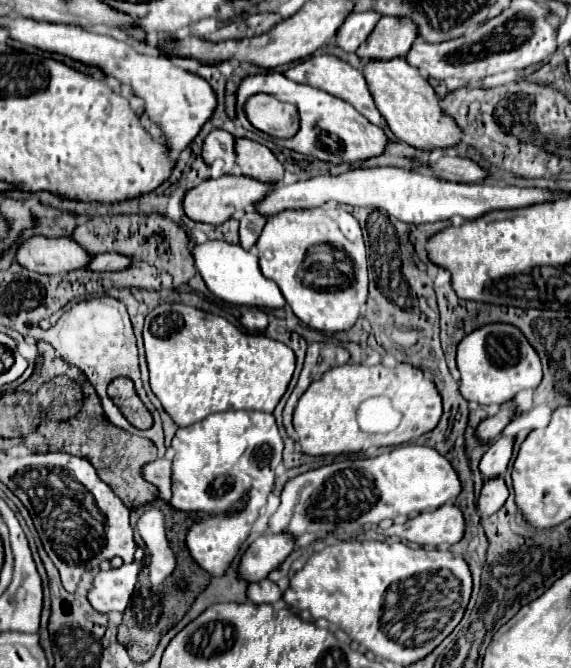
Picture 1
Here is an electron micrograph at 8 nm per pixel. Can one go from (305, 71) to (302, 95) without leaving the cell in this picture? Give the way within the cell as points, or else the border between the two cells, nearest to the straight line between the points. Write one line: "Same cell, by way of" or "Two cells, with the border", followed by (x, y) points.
Two cells, with the border (284, 73), (284, 76), (292, 80), (292, 82), (319, 88), (328, 94), (332, 94), (332, 96), (336, 96), (336, 98), (349, 102), (356, 108)

